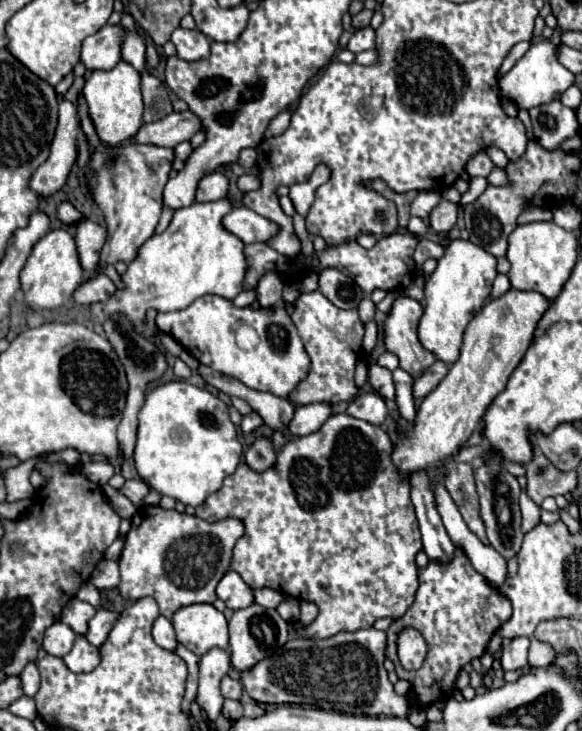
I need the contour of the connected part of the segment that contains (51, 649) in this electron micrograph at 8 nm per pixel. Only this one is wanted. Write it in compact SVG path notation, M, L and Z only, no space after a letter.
M56 622L52 624L46 634L44 634L44 650L50 654L50 656L58 656L58 658L64 658L70 650L72 650L72 644L76 640L76 634L72 632L72 628L68 628L66 624L62 622Z

